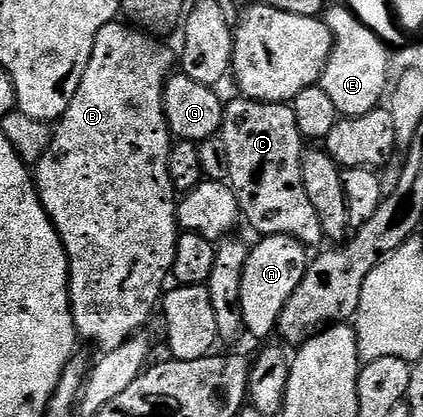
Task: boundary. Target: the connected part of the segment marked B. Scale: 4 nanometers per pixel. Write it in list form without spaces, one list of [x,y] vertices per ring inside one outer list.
[[[120,20],[106,24],[94,40],[94,52],[90,52],[90,64],[86,64],[86,72],[82,72],[82,80],[78,84],[78,92],[74,92],[74,100],[70,100],[70,108],[66,108],[66,112],[55,123],[52,143],[42,156],[42,160],[34,166],[36,195],[40,197],[42,208],[50,216],[68,257],[68,302],[72,306],[76,333],[83,341],[85,338],[86,341],[101,346],[99,349],[104,352],[118,348],[133,334],[144,328],[143,325],[151,316],[152,309],[155,306],[157,309],[165,293],[164,281],[166,283],[169,281],[174,264],[174,248],[178,237],[176,221],[178,195],[170,184],[168,175],[168,157],[174,139],[164,115],[164,85],[167,84],[174,70],[174,50],[164,42],[167,41],[144,33],[141,29]]]

